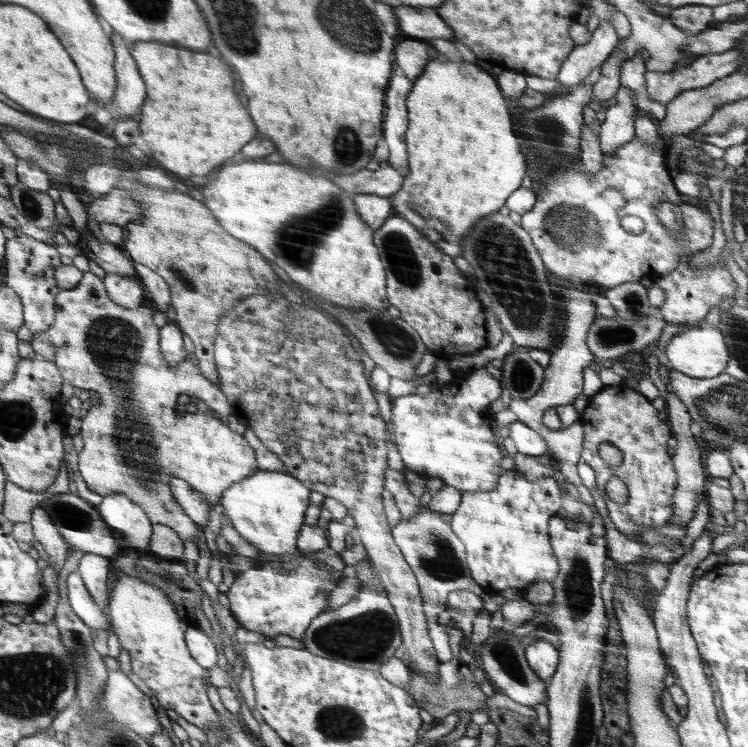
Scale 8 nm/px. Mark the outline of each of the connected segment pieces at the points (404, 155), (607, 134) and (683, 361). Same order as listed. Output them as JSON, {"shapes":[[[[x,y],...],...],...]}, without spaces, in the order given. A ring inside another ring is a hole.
{"shapes":[[[[397,66],[387,90],[387,119],[384,120],[383,128],[389,150],[388,162],[404,178],[411,171],[407,148],[410,114],[406,103],[411,90],[412,81]]],[[[621,86],[615,94],[616,105],[602,111],[600,126],[600,149],[603,157],[612,157],[618,148],[635,138],[634,116],[639,108],[634,102],[634,91]]],[[[696,325],[674,335],[665,347],[665,354],[673,368],[694,378],[714,378],[725,372],[731,358],[726,338],[714,325]]]]}

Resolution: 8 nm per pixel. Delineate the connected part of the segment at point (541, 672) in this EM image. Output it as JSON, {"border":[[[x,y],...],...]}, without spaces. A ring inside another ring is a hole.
{"border":[[[538,639],[525,648],[525,658],[532,671],[544,682],[549,682],[558,666],[558,650],[544,639]]]}

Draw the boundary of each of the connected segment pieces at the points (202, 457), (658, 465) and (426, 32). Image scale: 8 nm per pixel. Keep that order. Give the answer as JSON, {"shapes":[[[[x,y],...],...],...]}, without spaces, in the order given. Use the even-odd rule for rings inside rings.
{"shapes":[[[[89,271],[76,288],[62,291],[57,309],[55,323],[47,330],[56,345],[56,365],[76,390],[88,390],[101,401],[101,406],[92,407],[82,420],[81,435],[85,446],[79,454],[79,470],[84,480],[105,497],[129,495],[147,510],[154,524],[171,526],[185,541],[198,542],[199,525],[175,497],[172,479],[180,477],[195,485],[213,507],[227,488],[254,474],[259,465],[254,449],[242,434],[230,430],[220,418],[208,412],[179,413],[178,398],[182,394],[194,395],[223,417],[232,414],[227,397],[219,385],[212,384],[204,376],[199,365],[189,359],[180,364],[171,364],[166,359],[162,349],[162,328],[154,322],[157,310],[152,302],[147,301],[140,308],[118,304],[112,300],[105,279],[96,273]]],[[[621,382],[618,386],[604,386],[591,396],[590,404],[577,418],[584,428],[581,458],[595,469],[597,488],[604,499],[609,517],[615,527],[625,535],[632,537],[633,523],[636,521],[646,528],[664,526],[673,516],[672,503],[675,488],[678,486],[678,473],[675,471],[673,458],[666,452],[666,444],[672,438],[670,428],[658,418],[656,408],[636,389]],[[605,442],[622,451],[622,462],[611,465],[602,460],[599,446]],[[612,477],[620,479],[628,488],[628,502],[616,504],[604,494],[604,485]]],[[[401,5],[393,8],[398,26],[408,38],[428,41],[432,38],[454,40],[454,29],[436,12],[434,7]]]]}

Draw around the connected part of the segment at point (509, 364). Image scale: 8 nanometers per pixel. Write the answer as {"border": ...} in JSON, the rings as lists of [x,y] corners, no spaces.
{"border":[[[515,347],[501,367],[501,383],[514,400],[533,397],[544,380],[544,367],[533,361],[528,351],[529,348]]]}

